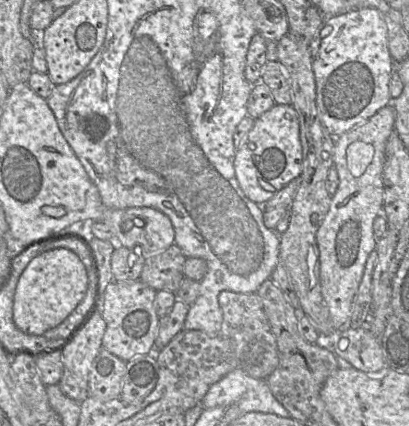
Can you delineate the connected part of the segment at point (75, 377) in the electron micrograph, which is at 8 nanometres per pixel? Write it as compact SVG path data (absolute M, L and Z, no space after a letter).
M96 312L63 349L63 373L58 383L62 392L81 403L89 396L88 376L93 360L102 348L106 323Z

